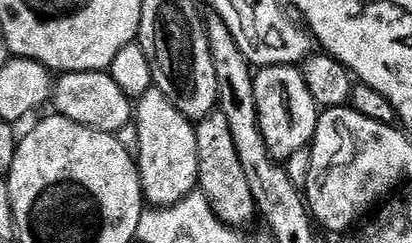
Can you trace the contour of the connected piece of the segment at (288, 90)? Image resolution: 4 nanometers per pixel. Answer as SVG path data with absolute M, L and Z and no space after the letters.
M293 65L264 66L254 74L258 122L262 127L270 153L279 159L294 157L314 140L318 126L320 106L315 101L308 83L302 77L301 68Z

